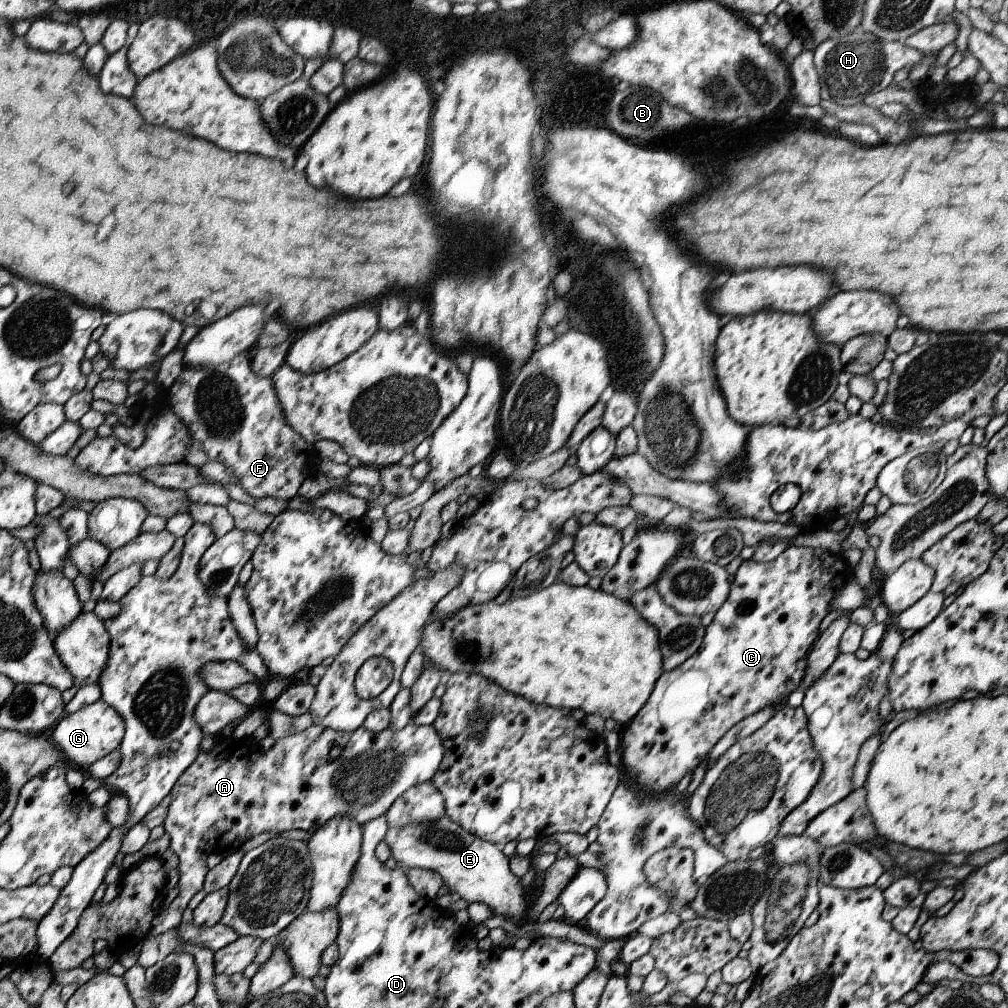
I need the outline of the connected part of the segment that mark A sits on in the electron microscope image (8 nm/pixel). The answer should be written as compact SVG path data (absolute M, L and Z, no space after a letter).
M411 722L408 723L404 728L402 728L402 730L396 730L396 732L392 732L392 730L388 729L384 729L382 732L379 733L375 733L372 732L370 730L368 730L366 727L362 726L359 729L354 730L354 732L340 732L340 731L336 731L336 730L332 730L332 728L328 728L328 727L322 727L320 728L319 725L316 724L312 724L310 725L306 730L303 730L302 732L296 733L296 734L292 734L290 736L286 736L286 738L280 737L280 738L276 738L275 742L274 742L274 746L272 746L272 748L270 748L270 750L268 750L268 752L266 752L266 754L264 754L264 752L261 753L257 753L257 752L252 752L252 751L257 751L257 750L251 750L250 754L245 755L244 757L240 756L240 750L236 750L238 744L234 743L233 741L228 741L226 737L221 737L221 738L217 738L214 742L214 746L209 750L209 751L204 751L204 750L200 750L200 754L198 754L198 756L196 756L196 761L191 765L188 766L188 769L182 774L182 776L180 776L179 780L176 782L176 785L174 786L174 788L172 788L171 790L171 803L168 806L168 812L166 812L166 818L164 818L164 820L162 820L162 826L164 826L165 832L167 834L169 834L170 836L170 844L169 844L169 848L170 850L172 850L174 852L174 854L176 854L176 856L178 856L179 858L179 864L178 864L178 869L179 869L179 881L176 887L178 887L180 890L178 892L178 895L176 896L176 898L169 904L169 906L167 907L167 909L162 910L160 913L158 913L155 917L154 920L152 920L152 930L150 932L150 934L152 935L156 935L156 934L162 934L163 932L166 932L167 930L170 930L171 928L177 928L177 926L180 926L181 923L181 918L182 915L184 914L184 910L186 910L186 907L188 906L188 902L190 902L190 899L196 894L198 893L200 890L202 890L206 875L208 874L208 866L206 865L206 860L209 857L220 855L223 856L223 852L229 852L229 854L234 853L236 850L238 850L236 848L236 846L233 846L234 842L241 840L242 838L246 838L246 840L250 840L250 838L253 838L254 836L257 836L258 834L261 834L262 832L284 832L284 830L304 830L304 832L316 832L316 830L318 830L318 828L320 828L320 826L324 826L324 824L326 824L326 822L330 822L332 820L332 818L336 818L336 816L350 816L350 818L354 818L354 820L356 820L356 822L358 822L358 826L363 827L364 824L366 824L366 822L370 822L370 820L374 820L375 818L378 818L378 816L382 816L382 814L386 814L388 812L388 809L390 808L390 806L392 806L392 804L394 804L394 802L396 802L396 800L398 800L398 798L400 798L400 796L402 796L402 794L404 794L404 792L406 792L406 790L410 790L410 788L412 788L412 786L416 786L416 784L422 784L422 782L428 782L431 780L432 777L435 776L438 767L440 766L440 763L442 762L443 756L444 756L444 747L442 744L442 739L440 738L440 736L438 736L438 732L436 732L436 729L434 728L434 726L432 725L422 725L422 726L416 726L416 724L412 724Z

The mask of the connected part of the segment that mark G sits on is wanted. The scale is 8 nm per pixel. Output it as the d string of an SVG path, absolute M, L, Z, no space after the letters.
M100 699L59 720L54 728L52 742L62 752L64 763L85 772L94 762L118 749L124 736L126 720L119 711Z

